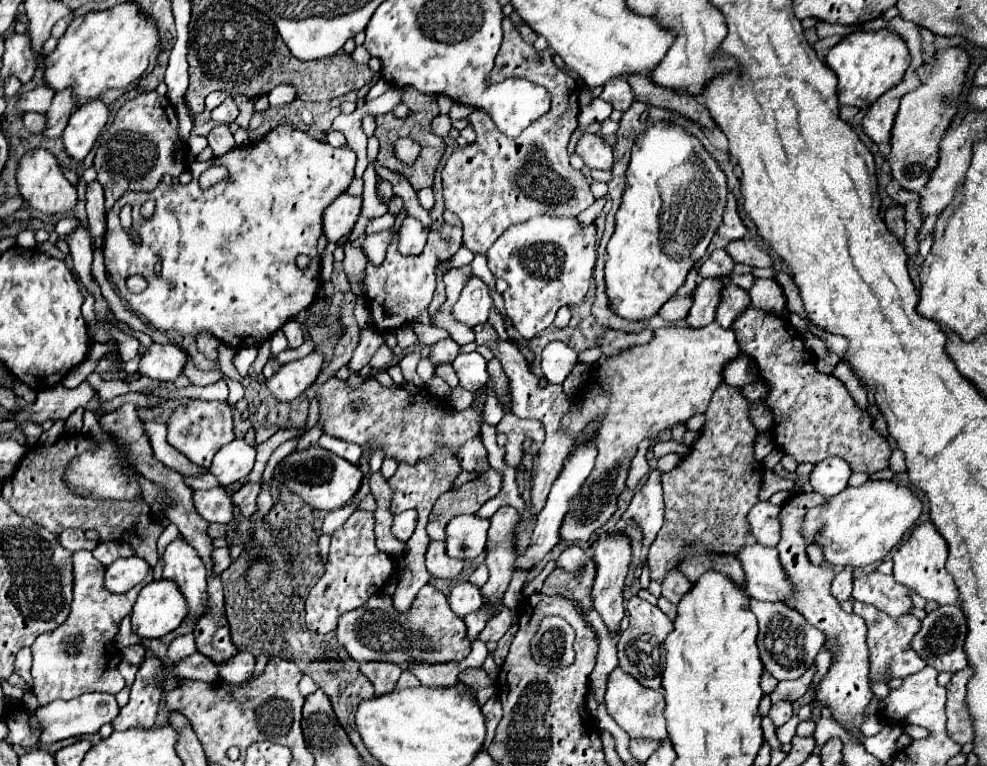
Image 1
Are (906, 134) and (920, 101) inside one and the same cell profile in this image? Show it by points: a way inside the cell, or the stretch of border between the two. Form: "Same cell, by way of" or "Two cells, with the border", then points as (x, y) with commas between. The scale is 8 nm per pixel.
Same cell, by way of (910, 120)

